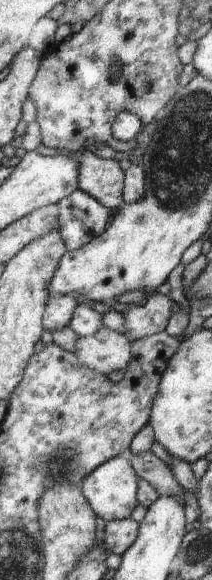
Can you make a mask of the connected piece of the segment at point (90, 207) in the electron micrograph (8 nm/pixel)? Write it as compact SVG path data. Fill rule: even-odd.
M77 189L57 204L59 232L67 251L76 251L104 233L110 210L96 198Z

